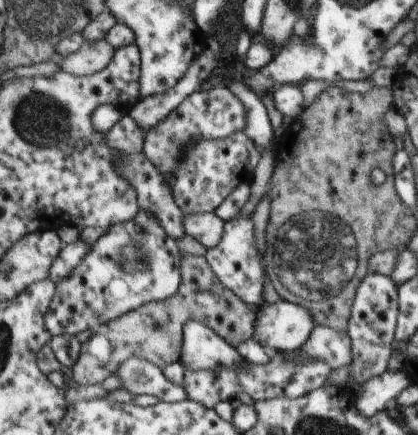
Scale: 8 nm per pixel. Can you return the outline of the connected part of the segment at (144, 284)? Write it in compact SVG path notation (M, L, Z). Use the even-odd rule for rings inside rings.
M140 209L129 222L110 226L91 245L86 257L72 274L58 282L57 293L45 315L45 327L50 335L76 336L80 331L100 327L137 310L148 302L165 300L181 287L180 246L148 210Z

